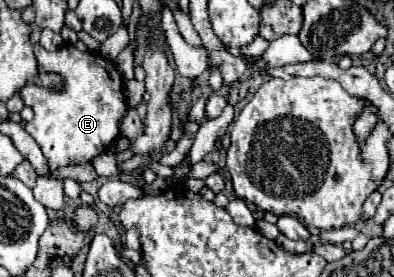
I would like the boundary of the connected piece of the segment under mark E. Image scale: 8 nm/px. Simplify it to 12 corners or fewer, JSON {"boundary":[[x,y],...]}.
{"boundary":[[34,45],[62,91],[26,85],[50,169],[108,151],[126,115],[110,59]]}

